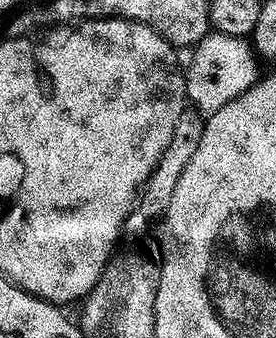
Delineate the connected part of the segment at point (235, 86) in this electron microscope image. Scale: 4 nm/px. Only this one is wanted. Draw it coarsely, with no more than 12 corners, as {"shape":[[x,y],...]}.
{"shape":[[210,32],[192,47],[185,97],[202,115],[257,83],[246,39]]}

